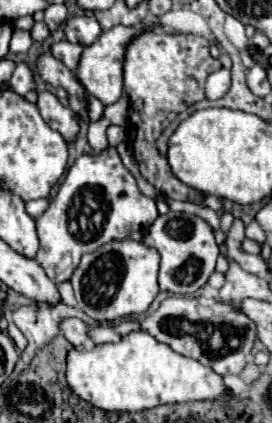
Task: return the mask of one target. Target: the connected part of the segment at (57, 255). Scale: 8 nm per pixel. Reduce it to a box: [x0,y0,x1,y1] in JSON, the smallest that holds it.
[36,148,156,282]

